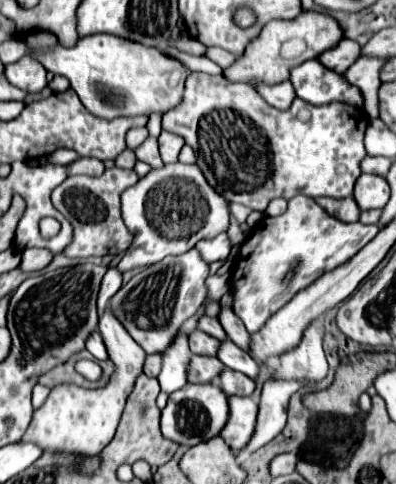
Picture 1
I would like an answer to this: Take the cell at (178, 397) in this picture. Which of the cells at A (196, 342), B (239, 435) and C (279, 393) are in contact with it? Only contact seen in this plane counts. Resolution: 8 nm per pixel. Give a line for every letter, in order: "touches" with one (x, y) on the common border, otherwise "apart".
A: apart
B: touches (227, 416)
C: apart

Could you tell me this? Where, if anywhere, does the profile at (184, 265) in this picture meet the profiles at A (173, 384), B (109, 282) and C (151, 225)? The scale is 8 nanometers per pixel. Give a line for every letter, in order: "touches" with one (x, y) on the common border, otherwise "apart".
A: touches (170, 343)
B: touches (112, 296)
C: touches (178, 254)

